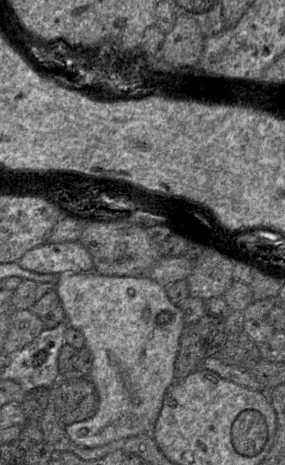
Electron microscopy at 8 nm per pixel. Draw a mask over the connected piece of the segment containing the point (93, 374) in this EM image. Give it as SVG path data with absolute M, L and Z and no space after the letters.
M95 271L61 273L57 295L69 326L82 333L85 347L92 355L88 378L98 396L98 409L91 418L65 427L71 441L85 448L95 448L123 438L150 433L159 416L164 396L175 380L175 362L185 328L184 315L167 295L166 287L149 275L102 275Z

